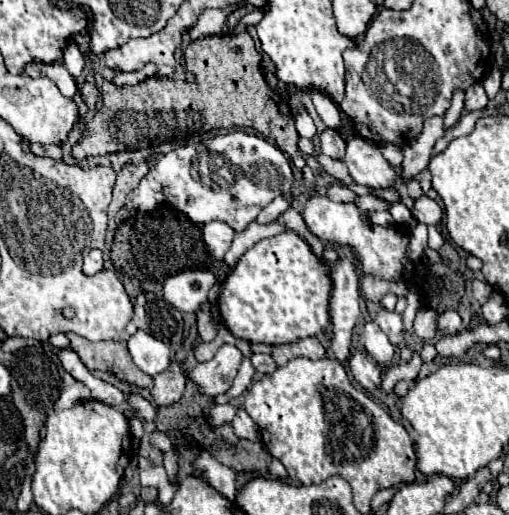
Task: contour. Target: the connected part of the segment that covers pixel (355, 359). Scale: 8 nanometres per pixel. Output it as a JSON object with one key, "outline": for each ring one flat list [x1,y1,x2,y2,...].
{"outline":[[355,349,349,357,349,367,353,377,361,383,365,391,375,391,381,387,381,369,373,359,365,355,363,349]]}

